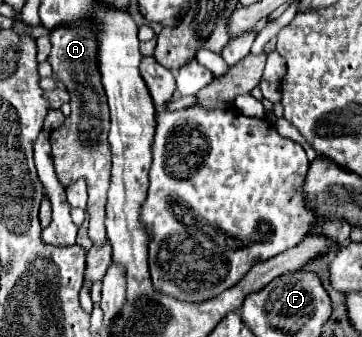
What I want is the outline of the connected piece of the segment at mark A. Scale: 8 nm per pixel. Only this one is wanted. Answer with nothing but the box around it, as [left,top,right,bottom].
[50,27,111,245]

